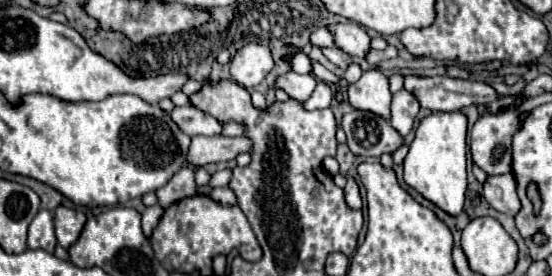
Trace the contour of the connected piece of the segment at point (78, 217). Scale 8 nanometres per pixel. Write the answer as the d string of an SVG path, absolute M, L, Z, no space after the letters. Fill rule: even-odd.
M59 206L55 210L55 236L63 248L69 248L81 234L85 224L85 214L81 210L73 210L67 206Z

